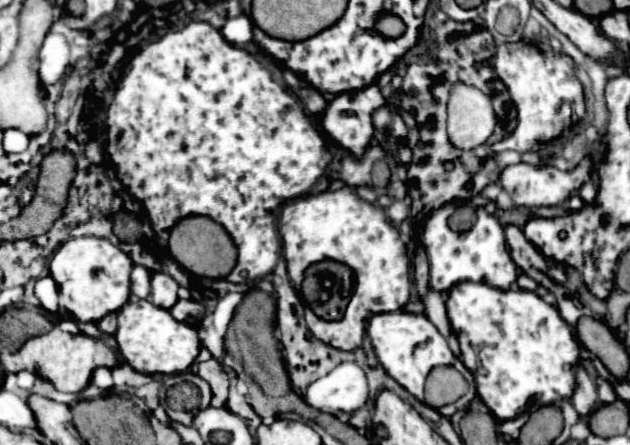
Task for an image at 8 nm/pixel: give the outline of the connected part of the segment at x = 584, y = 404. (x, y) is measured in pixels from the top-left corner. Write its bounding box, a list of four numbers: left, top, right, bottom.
[572,361,598,417]

